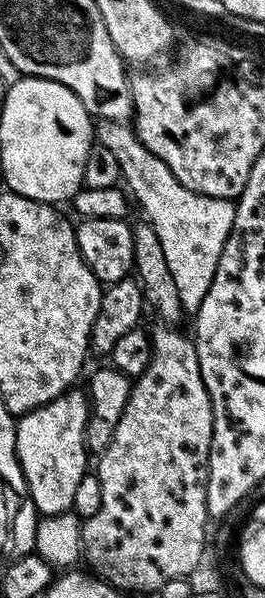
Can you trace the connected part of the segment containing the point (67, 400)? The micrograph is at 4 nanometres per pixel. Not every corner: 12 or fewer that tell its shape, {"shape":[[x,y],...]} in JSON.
{"shape":[[77,387],[20,414],[17,461],[38,514],[73,508],[87,471]]}

